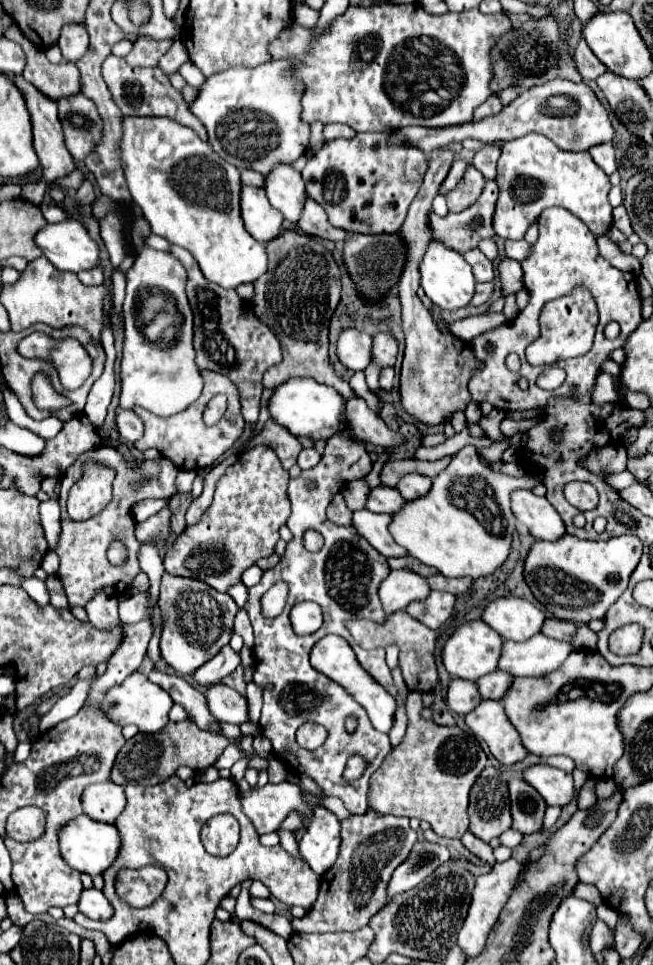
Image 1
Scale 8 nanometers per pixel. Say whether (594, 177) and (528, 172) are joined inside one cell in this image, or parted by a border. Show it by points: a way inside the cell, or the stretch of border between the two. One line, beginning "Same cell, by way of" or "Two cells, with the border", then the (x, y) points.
Same cell, by way of (573, 179)

